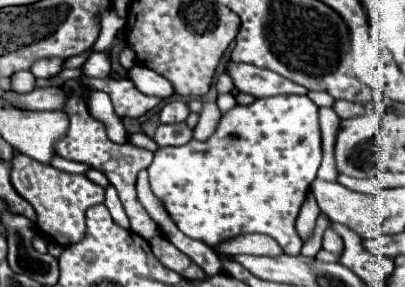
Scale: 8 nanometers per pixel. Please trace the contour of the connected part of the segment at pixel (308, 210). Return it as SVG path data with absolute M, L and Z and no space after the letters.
M310 192L308 198L306 198L306 202L304 202L304 206L302 206L302 210L300 210L300 216L298 216L298 220L296 220L296 232L298 232L298 236L300 236L304 242L312 236L318 214L320 214L320 208L318 208L318 204L316 204L312 192Z

